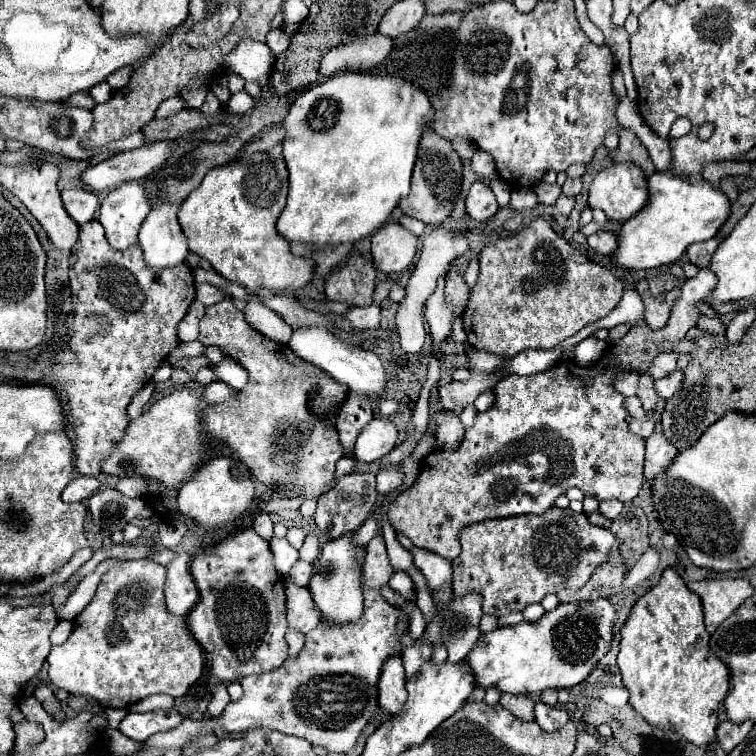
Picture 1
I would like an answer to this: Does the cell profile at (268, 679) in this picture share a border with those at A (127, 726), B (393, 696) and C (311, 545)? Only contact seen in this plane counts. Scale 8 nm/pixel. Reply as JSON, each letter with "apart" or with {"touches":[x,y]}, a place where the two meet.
{"A":{"touches":[164,731]},"B":{"touches":[380,676]},"C":"apart"}

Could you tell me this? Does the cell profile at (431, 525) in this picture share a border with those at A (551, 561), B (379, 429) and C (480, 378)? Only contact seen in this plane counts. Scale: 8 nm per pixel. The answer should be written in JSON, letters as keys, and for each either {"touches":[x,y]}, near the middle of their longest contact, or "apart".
{"A":{"touches":[494,517]},"B":"apart","C":{"touches":[498,381]}}

